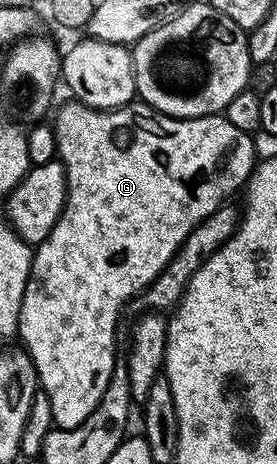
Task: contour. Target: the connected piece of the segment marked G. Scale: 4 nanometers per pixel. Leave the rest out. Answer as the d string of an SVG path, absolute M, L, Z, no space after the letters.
M134 99L129 105L123 105L117 109L92 109L81 101L69 100L69 105L64 105L56 113L54 130L56 135L56 152L58 160L64 164L66 179L68 180L68 198L64 204L62 215L58 223L54 223L54 231L46 235L41 245L35 246L32 255L32 276L26 283L26 291L20 308L20 324L18 326L18 337L22 342L22 348L28 352L30 359L36 368L39 388L50 399L50 411L52 412L52 423L57 429L73 429L81 425L85 419L92 414L94 407L102 399L106 387L112 378L114 367L118 363L116 357L116 324L120 321L120 308L131 299L135 293L143 291L147 285L152 285L156 280L161 280L164 269L170 263L170 259L182 247L186 235L210 215L210 211L217 209L219 205L225 204L228 197L235 189L243 190L248 183L248 177L258 160L256 145L249 134L238 131L234 123L230 123L223 115L211 117L191 117L181 119L162 115L154 111L154 107L144 104L139 99Z

